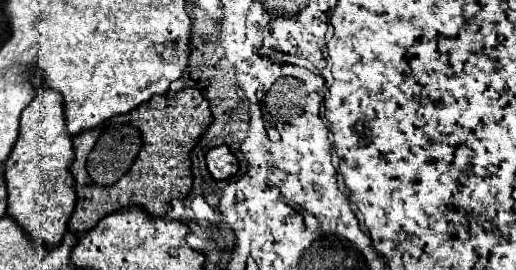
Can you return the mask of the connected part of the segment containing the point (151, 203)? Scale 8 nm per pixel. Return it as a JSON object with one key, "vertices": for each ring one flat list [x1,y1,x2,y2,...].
{"vertices":[[182,88,178,92,152,96,152,100,140,104,132,112,106,120,102,128,74,136,72,140,74,162,70,166,70,174,74,178,76,206,70,216,68,230,76,236,82,236,88,230,92,230,98,224,98,220,102,220,104,216,128,206,144,208,150,216,164,216,166,212,170,212,172,200,184,200,190,194,192,188,190,152,210,122,212,122,212,114,200,90]]}

